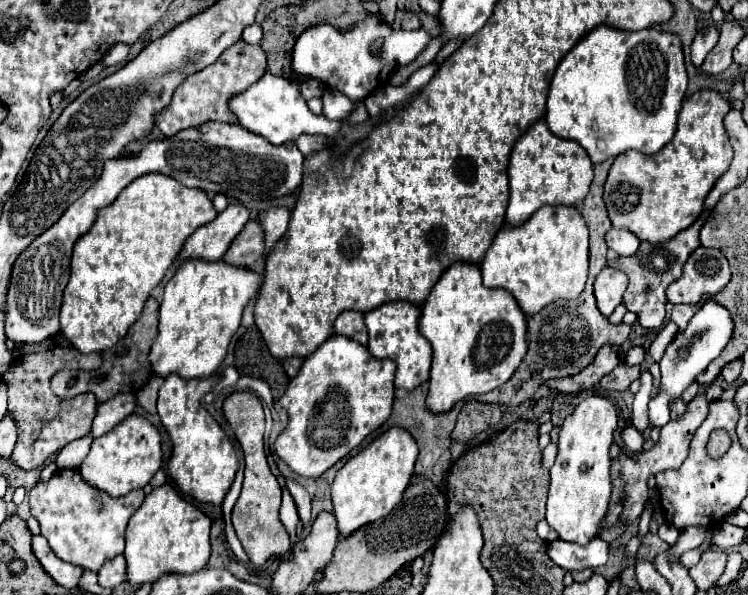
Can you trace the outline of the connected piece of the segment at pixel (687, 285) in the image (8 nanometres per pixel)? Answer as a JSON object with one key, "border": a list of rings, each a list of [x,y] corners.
{"border":[[[698,247],[684,265],[682,277],[668,285],[666,297],[672,305],[696,305],[702,299],[720,293],[728,285],[728,281],[730,267],[726,255],[720,249]]]}

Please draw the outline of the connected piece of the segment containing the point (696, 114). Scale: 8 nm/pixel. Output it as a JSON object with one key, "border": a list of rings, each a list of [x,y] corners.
{"border":[[[700,89],[684,101],[678,115],[676,135],[662,151],[656,155],[640,155],[638,151],[626,151],[624,155],[618,155],[604,185],[604,203],[612,225],[624,227],[632,231],[640,241],[650,243],[664,243],[676,233],[688,229],[700,217],[708,191],[714,187],[716,179],[728,171],[728,163],[732,161],[732,145],[724,129],[724,117],[728,111],[730,103],[716,89]]]}

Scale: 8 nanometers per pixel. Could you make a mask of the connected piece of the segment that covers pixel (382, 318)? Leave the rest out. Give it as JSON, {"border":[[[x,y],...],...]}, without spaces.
{"border":[[[384,303],[370,313],[364,315],[364,323],[368,327],[368,351],[376,359],[392,359],[396,363],[396,377],[394,385],[398,389],[412,391],[418,385],[428,381],[428,371],[432,365],[432,347],[418,331],[420,309],[412,307],[410,303]]]}

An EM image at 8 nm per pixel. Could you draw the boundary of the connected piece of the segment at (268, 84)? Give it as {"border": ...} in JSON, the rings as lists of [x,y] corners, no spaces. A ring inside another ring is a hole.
{"border":[[[266,71],[264,77],[258,83],[254,83],[246,93],[236,95],[236,99],[232,99],[232,103],[230,103],[230,109],[236,113],[236,117],[244,129],[248,129],[256,135],[262,135],[272,145],[296,141],[304,133],[332,137],[342,125],[342,123],[326,119],[324,115],[314,115],[308,109],[306,99],[300,93],[300,83],[290,81],[286,77],[276,77],[270,71]]]}

